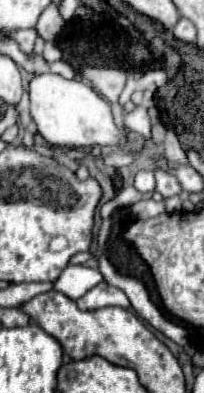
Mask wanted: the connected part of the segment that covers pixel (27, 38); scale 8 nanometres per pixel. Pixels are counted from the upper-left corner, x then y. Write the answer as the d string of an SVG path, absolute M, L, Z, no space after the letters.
M19 29L17 33L23 33L23 37L19 37L19 45L21 45L21 51L25 55L31 55L33 53L33 45L35 45L35 39L37 39L37 33L33 29Z

